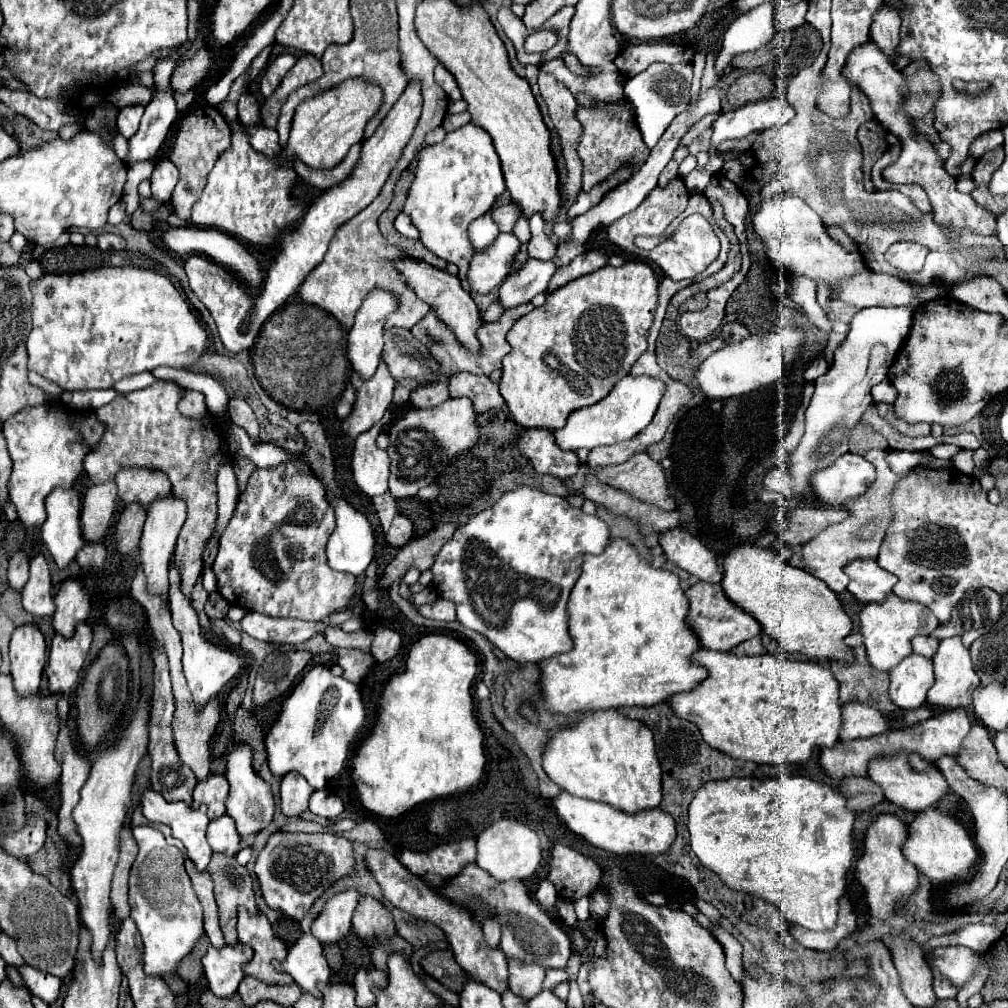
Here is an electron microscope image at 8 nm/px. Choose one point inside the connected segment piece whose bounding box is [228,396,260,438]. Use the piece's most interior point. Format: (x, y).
(239, 410)

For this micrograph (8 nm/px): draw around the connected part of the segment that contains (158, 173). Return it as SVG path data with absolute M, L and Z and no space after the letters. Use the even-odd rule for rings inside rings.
M162 160L156 164L150 182L152 182L152 198L160 204L166 204L170 202L174 186L178 182L178 168L170 160Z

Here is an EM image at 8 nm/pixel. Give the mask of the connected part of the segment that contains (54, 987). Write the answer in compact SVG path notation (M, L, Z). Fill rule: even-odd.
M14 966L16 972L20 974L20 978L24 980L26 988L38 996L40 1000L44 1000L46 1004L54 1004L60 996L60 988L62 988L62 980L52 976L52 974L46 974L46 972L40 972L36 968L30 968L30 966Z

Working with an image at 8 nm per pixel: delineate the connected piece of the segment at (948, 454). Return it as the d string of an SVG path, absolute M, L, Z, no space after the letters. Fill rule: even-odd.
M938 444L938 446L934 446L934 448L930 450L930 454L932 454L934 458L940 458L940 460L952 460L958 452L960 452L960 448L954 446L954 444Z

